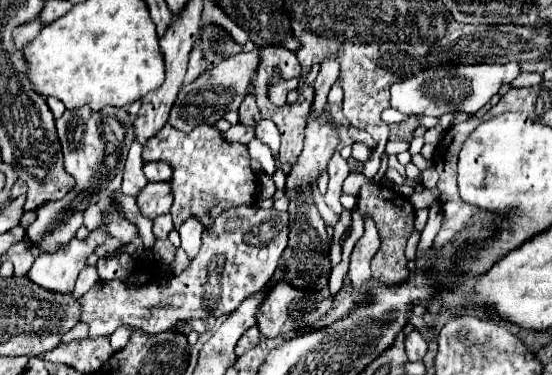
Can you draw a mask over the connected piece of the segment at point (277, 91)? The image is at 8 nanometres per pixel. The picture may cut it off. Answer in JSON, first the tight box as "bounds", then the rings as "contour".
{"bounds":[270,77,298,105],"contour":[[[274,77],[274,83],[272,83],[272,87],[270,87],[270,101],[272,101],[274,105],[284,105],[284,103],[286,103],[286,93],[288,93],[290,89],[298,87],[298,84],[298,78],[292,78],[290,81],[282,81],[282,79]]]}

